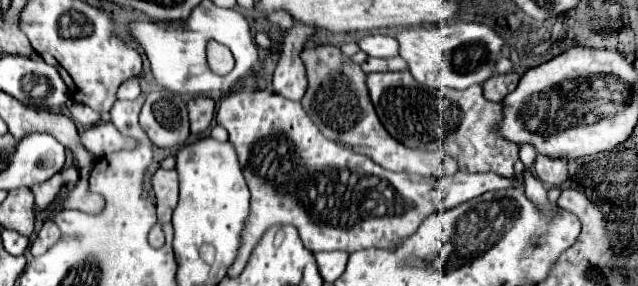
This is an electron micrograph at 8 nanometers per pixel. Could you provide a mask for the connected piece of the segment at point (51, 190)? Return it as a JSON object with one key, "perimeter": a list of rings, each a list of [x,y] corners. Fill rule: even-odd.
{"perimeter":[[[63,168],[61,172],[53,174],[49,180],[39,182],[39,184],[33,184],[33,186],[31,186],[31,192],[33,192],[33,196],[35,196],[35,204],[33,204],[35,212],[45,210],[45,208],[57,198],[57,194],[61,192],[61,188],[73,186],[73,184],[77,182],[77,178],[79,178],[77,174],[71,174],[69,170]]]}

